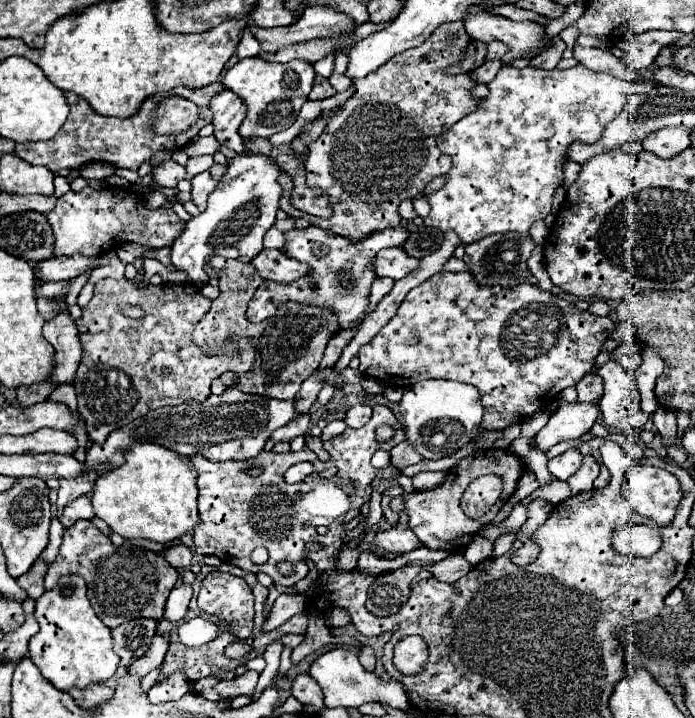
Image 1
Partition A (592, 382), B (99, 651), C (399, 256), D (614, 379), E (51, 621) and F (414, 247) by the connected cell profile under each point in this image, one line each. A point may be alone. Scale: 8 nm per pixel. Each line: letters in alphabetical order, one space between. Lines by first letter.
A
B E
C
D
F

